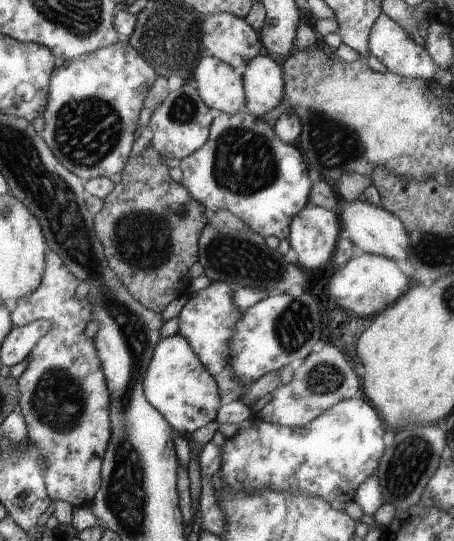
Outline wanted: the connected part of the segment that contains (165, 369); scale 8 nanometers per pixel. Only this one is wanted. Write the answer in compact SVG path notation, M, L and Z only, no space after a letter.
M181 333L162 338L157 343L156 350L152 354L152 362L149 363L148 372L144 378L144 392L149 402L165 416L169 424L177 429L177 432L181 432L188 438L197 428L201 428L203 424L215 420L215 412L221 408L217 385L215 379L200 361L199 354Z

